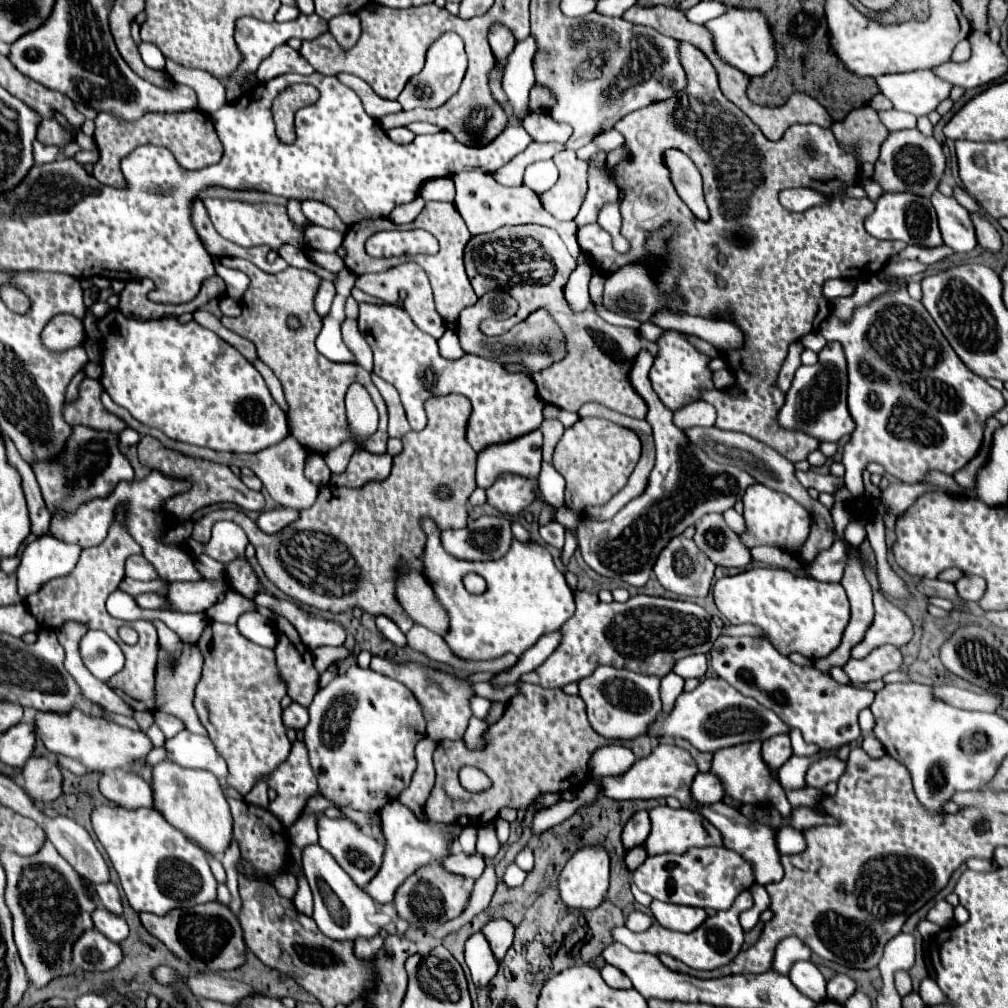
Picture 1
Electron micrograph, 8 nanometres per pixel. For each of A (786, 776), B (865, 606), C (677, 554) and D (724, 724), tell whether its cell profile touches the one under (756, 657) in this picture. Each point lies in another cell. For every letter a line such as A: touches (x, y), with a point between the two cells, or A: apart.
A: touches (828, 750)
B: touches (819, 669)
C: apart
D: touches (755, 700)

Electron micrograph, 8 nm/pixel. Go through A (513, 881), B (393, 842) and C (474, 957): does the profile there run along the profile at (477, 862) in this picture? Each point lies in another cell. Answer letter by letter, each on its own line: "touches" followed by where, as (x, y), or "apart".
A: apart
B: touches (447, 855)
C: apart

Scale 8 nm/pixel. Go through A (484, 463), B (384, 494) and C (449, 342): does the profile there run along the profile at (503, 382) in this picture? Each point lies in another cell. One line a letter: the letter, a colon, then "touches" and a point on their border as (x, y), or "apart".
A: touches (506, 441)
B: touches (466, 422)
C: touches (444, 356)

